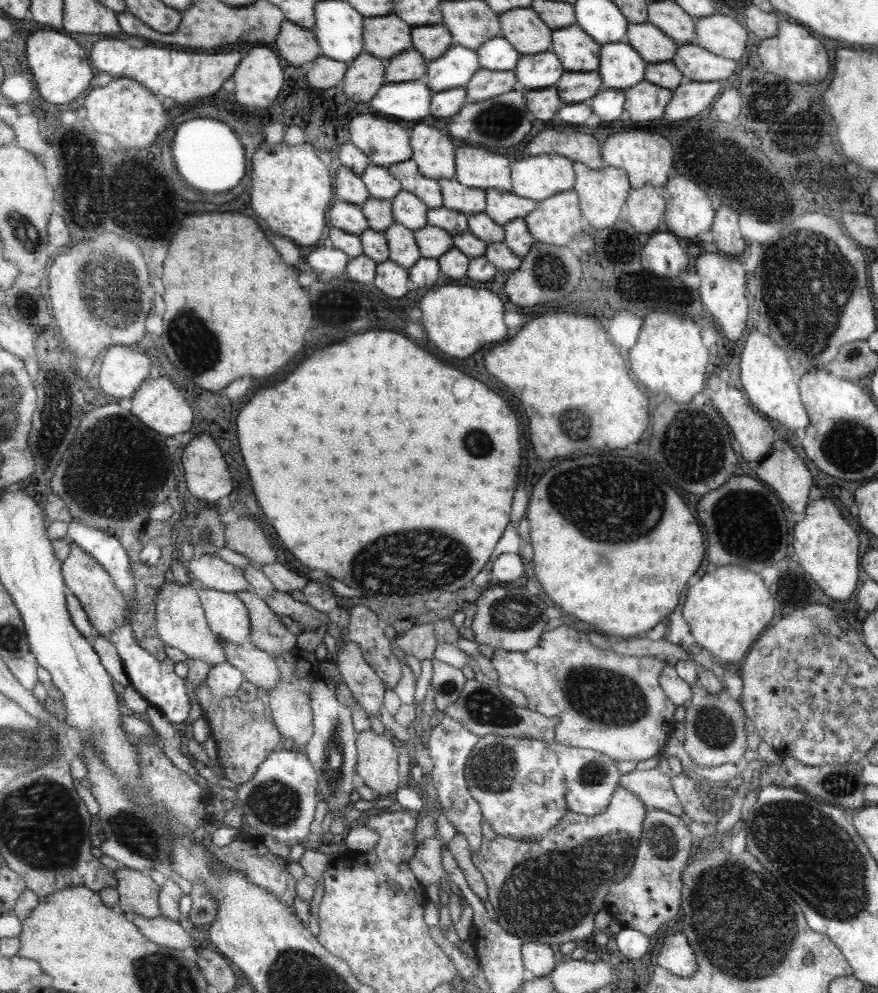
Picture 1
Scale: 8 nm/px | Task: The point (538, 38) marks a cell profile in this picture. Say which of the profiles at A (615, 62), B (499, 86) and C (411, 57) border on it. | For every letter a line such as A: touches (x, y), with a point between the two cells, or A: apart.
A: apart
B: apart
C: apart

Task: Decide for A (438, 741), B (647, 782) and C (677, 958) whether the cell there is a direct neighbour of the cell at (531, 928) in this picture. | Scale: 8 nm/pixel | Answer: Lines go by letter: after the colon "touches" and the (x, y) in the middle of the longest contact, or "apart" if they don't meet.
A: touches (478, 847)
B: touches (634, 795)
C: apart

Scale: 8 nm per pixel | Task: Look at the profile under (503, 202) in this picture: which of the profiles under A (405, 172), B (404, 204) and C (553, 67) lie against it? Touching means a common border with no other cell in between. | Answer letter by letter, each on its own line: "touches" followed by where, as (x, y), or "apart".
A: apart
B: apart
C: apart

